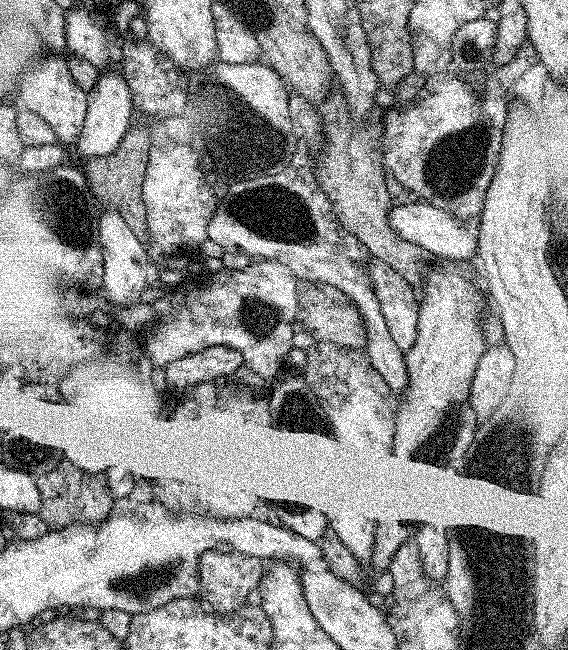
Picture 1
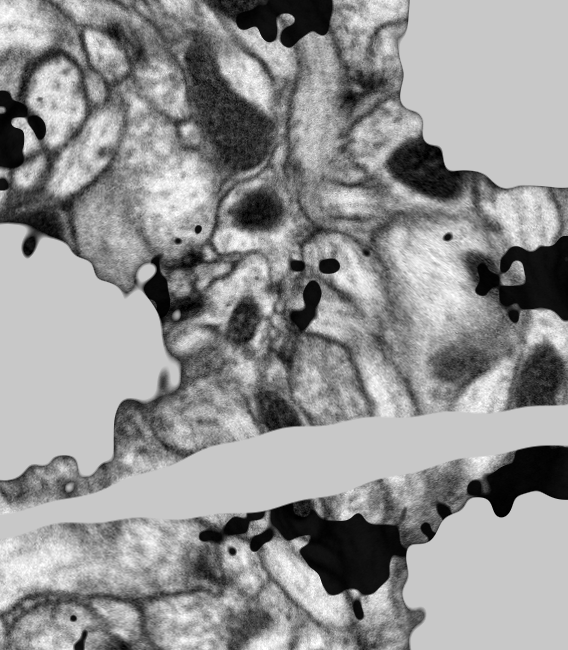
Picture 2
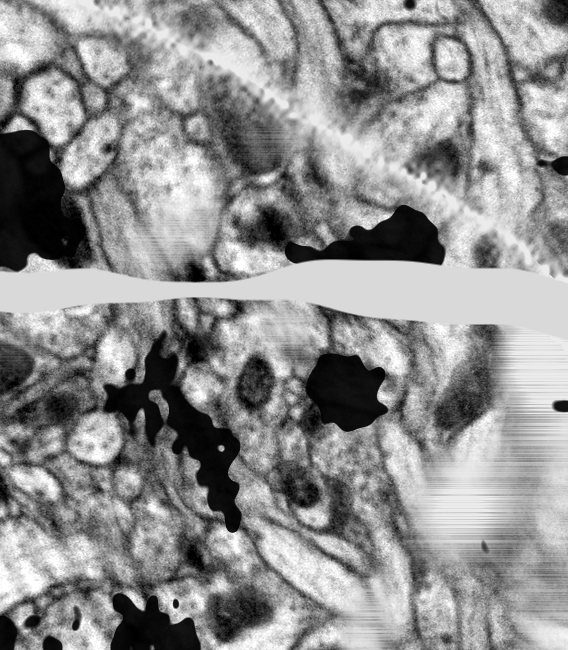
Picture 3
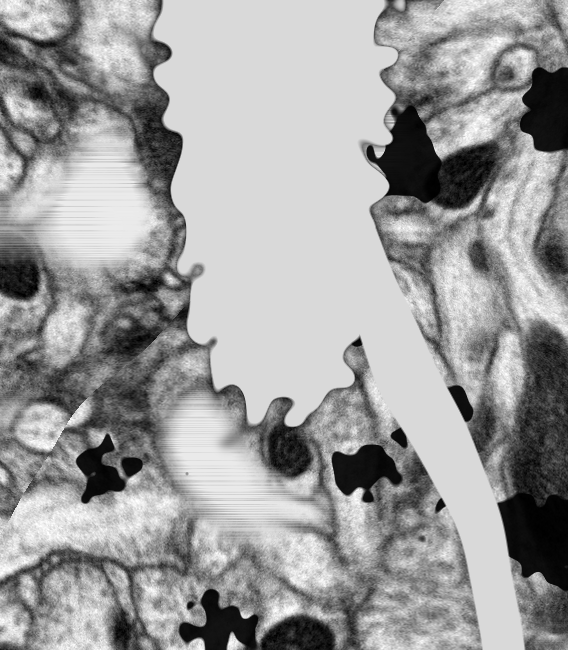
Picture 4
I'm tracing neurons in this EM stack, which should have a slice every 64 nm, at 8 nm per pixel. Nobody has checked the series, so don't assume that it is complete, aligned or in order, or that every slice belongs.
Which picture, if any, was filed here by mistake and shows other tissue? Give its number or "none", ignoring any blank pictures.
none

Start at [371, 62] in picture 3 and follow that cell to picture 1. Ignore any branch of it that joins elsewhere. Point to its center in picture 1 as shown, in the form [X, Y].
[441, 12]

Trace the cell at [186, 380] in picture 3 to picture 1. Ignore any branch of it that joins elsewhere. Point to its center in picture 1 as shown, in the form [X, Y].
[215, 362]

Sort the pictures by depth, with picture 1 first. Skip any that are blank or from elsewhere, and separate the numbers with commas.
1, 4, 2, 3

